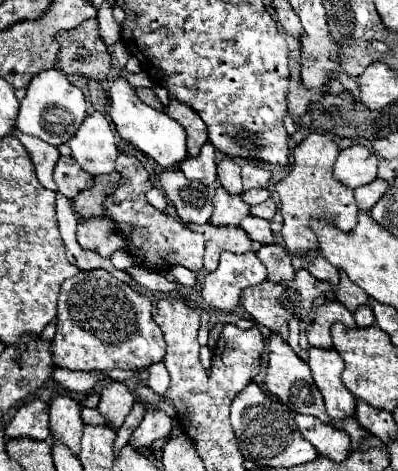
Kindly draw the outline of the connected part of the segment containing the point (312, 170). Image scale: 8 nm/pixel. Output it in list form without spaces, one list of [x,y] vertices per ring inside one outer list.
[[[309,134],[305,136],[293,150],[293,170],[275,184],[275,192],[281,202],[281,214],[283,214],[283,230],[281,236],[285,240],[287,250],[293,254],[315,254],[317,252],[317,240],[313,230],[309,228],[311,218],[321,218],[331,222],[333,226],[341,228],[343,232],[349,232],[357,224],[359,208],[353,198],[353,190],[341,186],[339,180],[333,178],[333,164],[337,160],[339,148],[335,140],[329,134]]]

